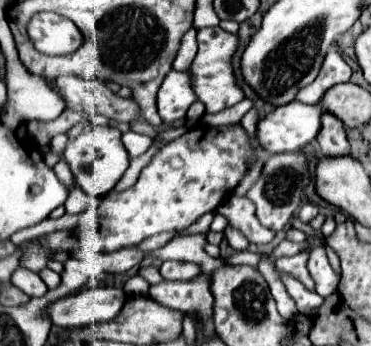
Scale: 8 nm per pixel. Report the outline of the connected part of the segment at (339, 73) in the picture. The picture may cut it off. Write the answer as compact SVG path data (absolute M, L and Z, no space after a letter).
M330 51L330 53L326 55L324 63L322 63L322 69L320 69L318 77L316 77L310 85L306 85L306 87L300 89L296 99L302 101L302 103L318 105L318 101L322 99L322 95L324 95L330 87L334 87L334 85L338 85L338 83L350 81L350 75L352 75L352 69L350 69L348 63L340 57L340 53Z

